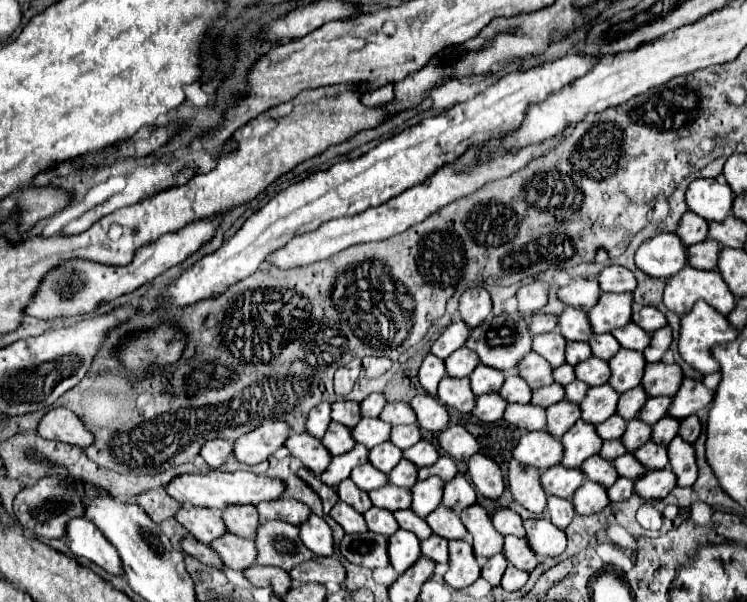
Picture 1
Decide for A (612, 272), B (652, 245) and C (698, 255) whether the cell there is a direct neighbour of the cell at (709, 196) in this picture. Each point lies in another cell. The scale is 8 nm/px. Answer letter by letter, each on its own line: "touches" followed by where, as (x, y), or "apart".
A: apart
B: apart
C: apart

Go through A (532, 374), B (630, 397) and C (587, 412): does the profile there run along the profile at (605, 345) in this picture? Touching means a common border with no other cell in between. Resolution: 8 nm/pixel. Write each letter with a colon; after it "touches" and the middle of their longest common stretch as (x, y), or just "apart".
A: apart
B: apart
C: apart

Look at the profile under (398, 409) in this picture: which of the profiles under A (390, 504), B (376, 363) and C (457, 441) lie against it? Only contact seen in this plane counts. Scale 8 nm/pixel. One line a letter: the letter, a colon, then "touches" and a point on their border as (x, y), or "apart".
A: apart
B: apart
C: apart

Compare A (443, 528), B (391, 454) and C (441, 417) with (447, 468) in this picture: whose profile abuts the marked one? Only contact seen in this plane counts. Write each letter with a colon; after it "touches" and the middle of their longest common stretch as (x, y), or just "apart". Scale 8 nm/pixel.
A: apart
B: apart
C: apart

